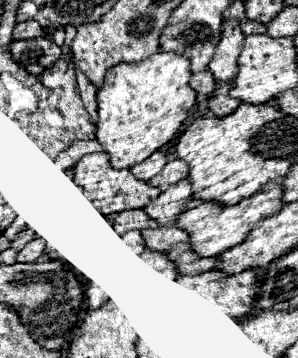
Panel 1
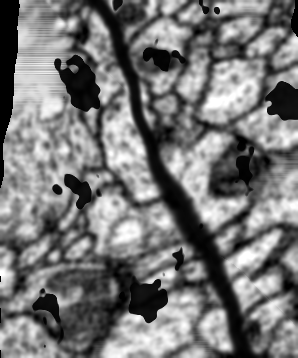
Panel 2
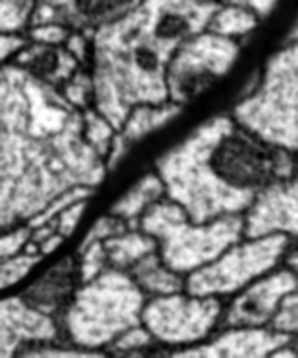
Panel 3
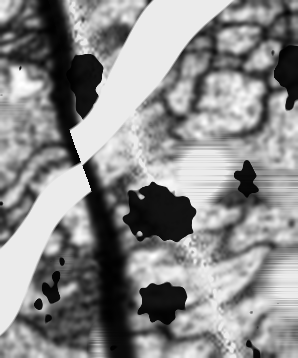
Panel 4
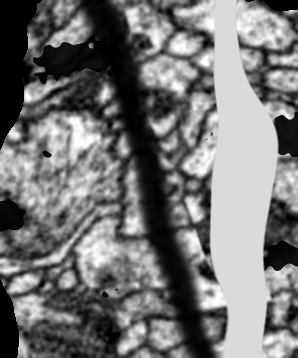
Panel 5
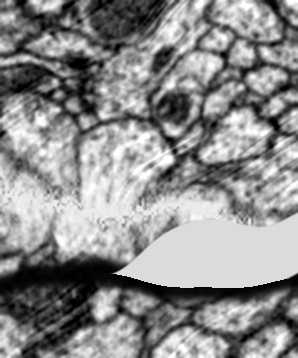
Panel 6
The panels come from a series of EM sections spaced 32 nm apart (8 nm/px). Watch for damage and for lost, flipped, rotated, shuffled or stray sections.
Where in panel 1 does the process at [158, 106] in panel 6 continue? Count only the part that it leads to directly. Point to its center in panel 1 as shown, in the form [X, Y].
[196, 28]

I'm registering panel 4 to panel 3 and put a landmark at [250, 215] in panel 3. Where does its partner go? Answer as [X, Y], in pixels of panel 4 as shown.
[239, 227]

